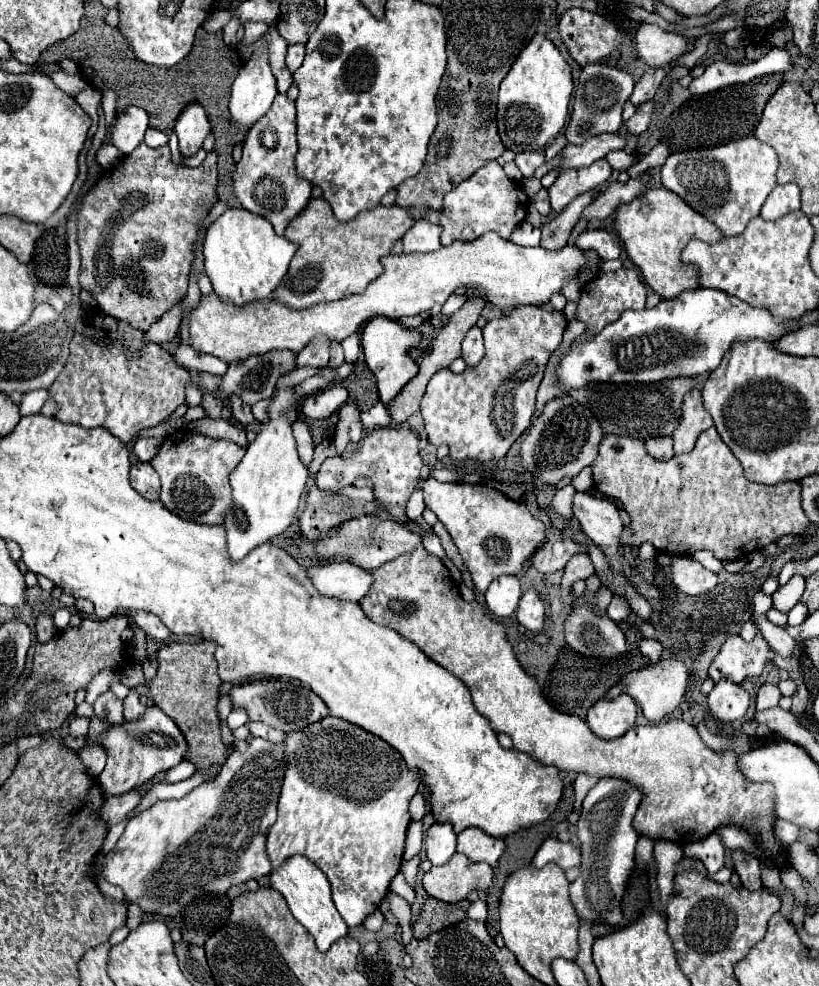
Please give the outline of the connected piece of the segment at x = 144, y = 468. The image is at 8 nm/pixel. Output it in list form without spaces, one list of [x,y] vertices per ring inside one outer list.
[[[137,463],[131,467],[131,485],[147,501],[159,501],[161,495],[159,475],[149,463]]]

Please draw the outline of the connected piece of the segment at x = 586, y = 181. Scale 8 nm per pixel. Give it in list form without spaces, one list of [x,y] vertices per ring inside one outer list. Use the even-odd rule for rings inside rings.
[[[605,159],[595,161],[591,167],[583,167],[579,171],[565,171],[557,177],[557,181],[549,187],[551,207],[553,211],[563,211],[575,197],[585,191],[591,191],[605,183],[611,177],[611,167]]]

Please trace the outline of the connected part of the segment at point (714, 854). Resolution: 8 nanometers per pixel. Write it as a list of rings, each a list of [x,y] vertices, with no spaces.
[[[711,833],[709,837],[705,837],[701,841],[685,845],[683,851],[685,851],[685,857],[701,859],[707,869],[707,875],[715,875],[725,863],[725,849],[723,849],[723,843],[717,837],[717,833]]]

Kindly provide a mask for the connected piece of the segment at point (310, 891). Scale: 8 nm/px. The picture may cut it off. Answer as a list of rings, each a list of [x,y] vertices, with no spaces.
[[[293,855],[293,857],[285,859],[281,863],[281,867],[273,869],[269,877],[271,877],[271,887],[277,889],[285,897],[293,917],[315,937],[319,951],[327,951],[333,941],[347,935],[347,925],[341,919],[341,915],[337,913],[333,899],[331,899],[329,881],[327,881],[325,873],[313,861],[309,861],[303,855]]]

